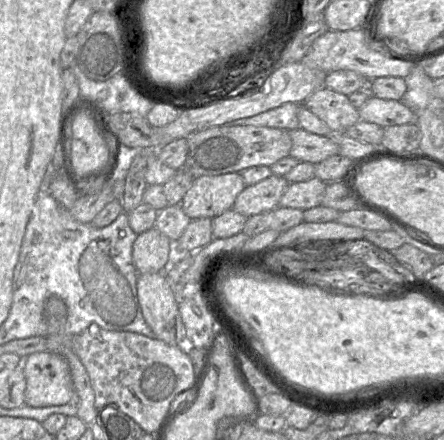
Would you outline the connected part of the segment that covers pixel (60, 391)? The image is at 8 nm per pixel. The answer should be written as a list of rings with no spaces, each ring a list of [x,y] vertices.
[[[42,351],[23,358],[26,380],[25,405],[49,407],[67,404],[74,392],[66,359],[54,352]]]

